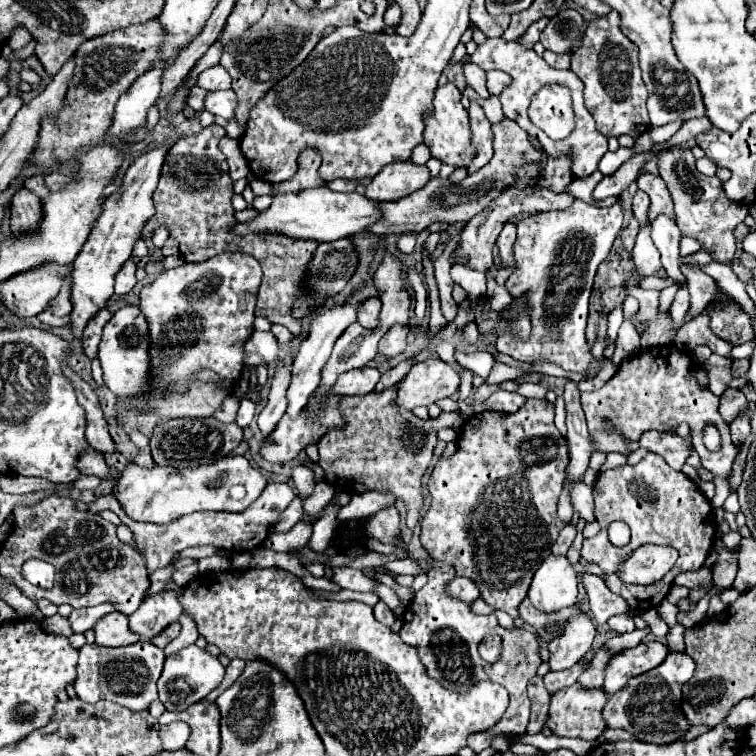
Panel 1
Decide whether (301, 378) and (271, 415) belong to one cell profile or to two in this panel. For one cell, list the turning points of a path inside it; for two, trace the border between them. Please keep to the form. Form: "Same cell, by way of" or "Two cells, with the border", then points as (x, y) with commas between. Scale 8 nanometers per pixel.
Two cells, with the border (285, 415), (285, 407), (287, 407), (285, 395), (286, 390), (289, 386), (289, 379), (291, 379), (293, 358)

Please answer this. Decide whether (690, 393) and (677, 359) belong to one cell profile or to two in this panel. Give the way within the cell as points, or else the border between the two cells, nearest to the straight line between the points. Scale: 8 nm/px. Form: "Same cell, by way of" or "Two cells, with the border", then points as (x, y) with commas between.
Same cell, by way of (678, 376)

